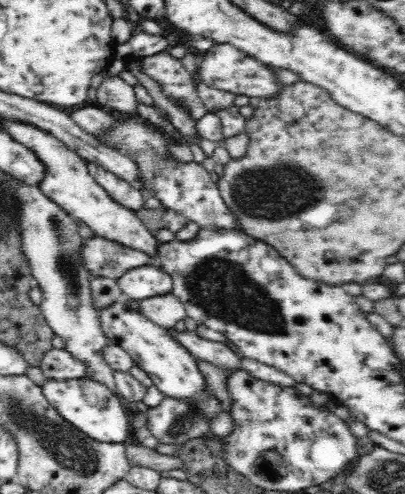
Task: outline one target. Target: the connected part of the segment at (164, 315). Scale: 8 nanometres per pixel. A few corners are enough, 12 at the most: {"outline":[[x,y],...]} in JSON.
{"outline":[[172,293],[145,300],[123,296],[125,309],[161,327],[186,316]]}

